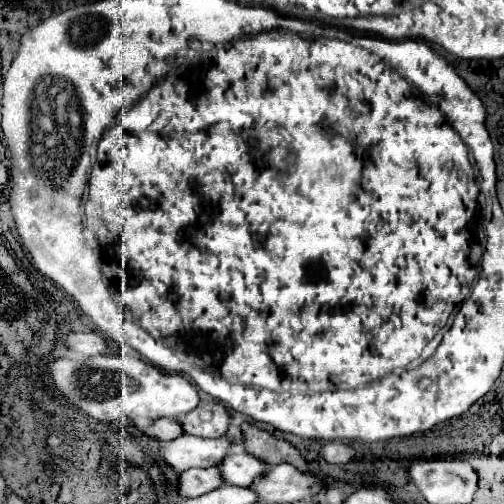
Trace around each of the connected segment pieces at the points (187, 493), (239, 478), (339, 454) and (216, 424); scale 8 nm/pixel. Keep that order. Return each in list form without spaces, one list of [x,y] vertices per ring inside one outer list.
[[[192,468],[180,474],[178,478],[178,496],[182,498],[196,498],[202,496],[218,486],[222,486],[220,474],[216,474],[216,468]]]
[[[244,452],[226,456],[218,468],[220,468],[220,474],[226,484],[244,486],[244,488],[248,488],[248,482],[252,482],[252,478],[256,478],[256,474],[262,474],[266,470],[266,466],[260,466],[260,462],[256,462],[256,458],[252,458],[250,454],[244,454]]]
[[[330,442],[322,446],[322,458],[330,464],[348,464],[354,458],[354,448],[340,442]]]
[[[220,402],[198,404],[196,410],[188,412],[178,420],[184,434],[200,438],[220,438],[228,428],[228,412]]]

